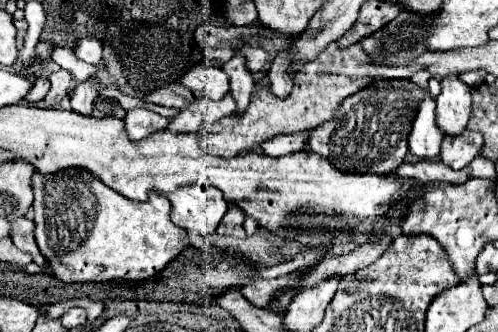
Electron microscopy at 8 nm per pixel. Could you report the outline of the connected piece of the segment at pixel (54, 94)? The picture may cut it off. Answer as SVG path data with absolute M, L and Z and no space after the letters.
M57 70L49 76L49 82L51 82L51 88L43 102L47 106L55 106L61 102L63 96L67 96L67 90L71 88L71 74L67 70Z

